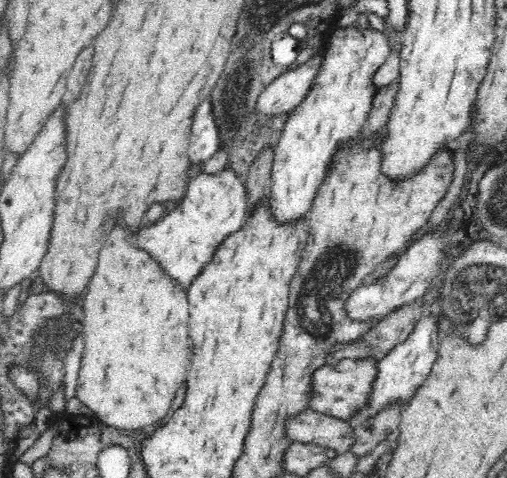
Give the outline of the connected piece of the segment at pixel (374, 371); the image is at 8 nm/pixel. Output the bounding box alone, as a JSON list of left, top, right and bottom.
[311,355,379,419]

